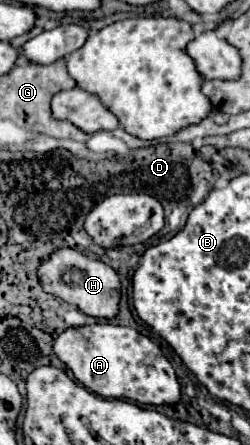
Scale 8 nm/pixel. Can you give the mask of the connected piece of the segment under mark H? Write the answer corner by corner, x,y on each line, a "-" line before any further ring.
60,248
52,252
38,268
40,286
44,292
62,298
68,304
78,306
84,314
96,318
114,318
120,302
120,278
102,260
92,260
72,248

